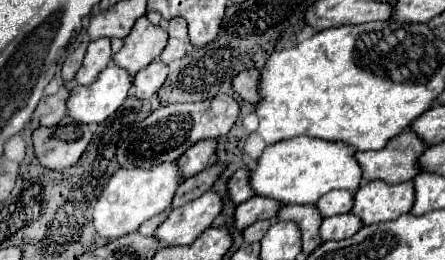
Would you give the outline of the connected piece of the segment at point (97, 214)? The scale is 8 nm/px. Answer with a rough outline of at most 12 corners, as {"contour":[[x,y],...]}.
{"contour":[[176,162],[120,168],[94,226],[116,240],[170,208]]}

